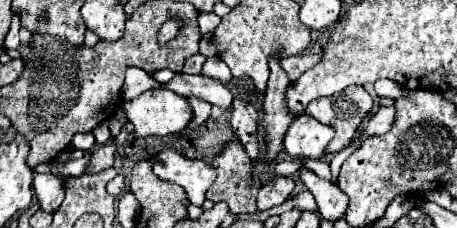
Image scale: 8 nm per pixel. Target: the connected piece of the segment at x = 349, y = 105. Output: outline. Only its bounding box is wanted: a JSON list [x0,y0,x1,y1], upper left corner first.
[303,86,373,154]

